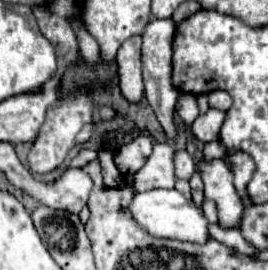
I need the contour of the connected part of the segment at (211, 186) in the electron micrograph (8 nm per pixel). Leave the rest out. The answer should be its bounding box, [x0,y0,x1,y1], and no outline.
[200,161,242,227]

